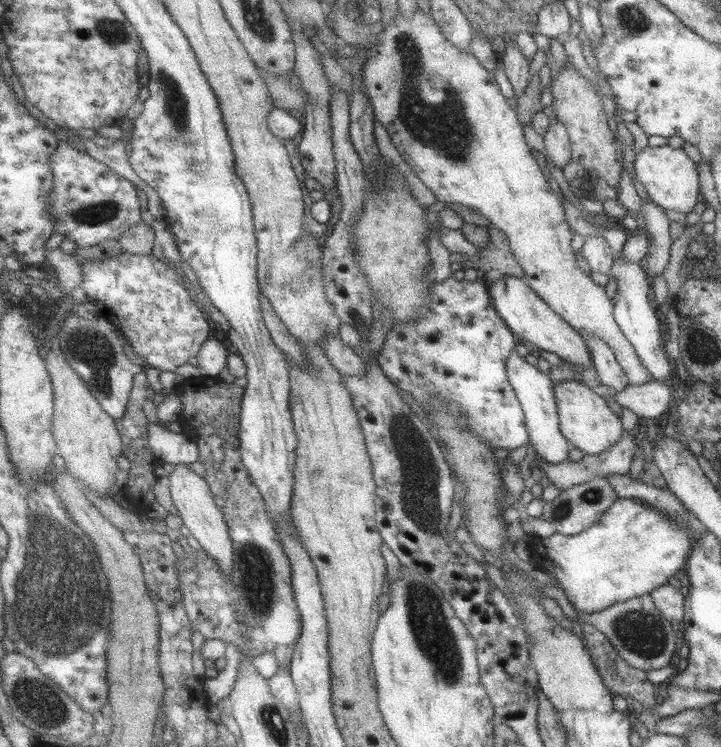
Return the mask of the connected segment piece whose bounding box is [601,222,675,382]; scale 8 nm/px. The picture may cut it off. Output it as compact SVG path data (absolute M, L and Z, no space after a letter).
M619 222L603 227L601 234L607 244L616 252L610 272L610 278L616 282L613 318L651 378L663 382L673 382L675 377L672 361L659 343L659 320L655 316L656 307L651 301L651 284L649 284L648 274L643 272L639 263L627 263L620 257L620 250L628 235L627 230Z

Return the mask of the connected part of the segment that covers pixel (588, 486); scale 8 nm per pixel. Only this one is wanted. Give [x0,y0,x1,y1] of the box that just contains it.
[540,477,617,535]

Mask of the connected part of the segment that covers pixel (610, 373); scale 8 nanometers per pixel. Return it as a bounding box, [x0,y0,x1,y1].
[587,338,628,391]

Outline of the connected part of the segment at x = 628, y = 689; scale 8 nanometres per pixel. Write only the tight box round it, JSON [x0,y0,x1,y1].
[582,624,657,708]

